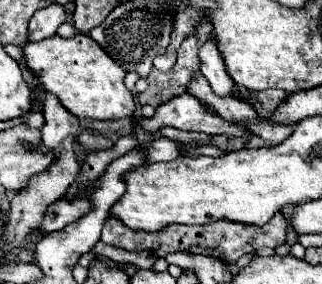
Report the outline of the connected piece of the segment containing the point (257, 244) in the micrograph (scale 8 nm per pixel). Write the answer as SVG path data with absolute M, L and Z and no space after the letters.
M279 212L275 218L271 218L265 226L247 226L247 224L235 224L235 222L227 222L227 220L219 220L213 224L205 224L205 226L179 226L179 224L171 224L167 228L163 228L161 232L133 232L127 226L123 228L123 224L119 224L119 220L109 218L109 226L103 228L103 236L101 240L105 244L115 244L123 250L129 252L151 252L155 256L167 256L169 252L189 252L189 254L203 254L203 256L213 256L223 260L225 264L235 264L241 256L245 254L253 254L255 250L263 248L263 246L271 246L277 248L281 244L285 244L285 234L287 234L287 222L283 218L283 214Z

